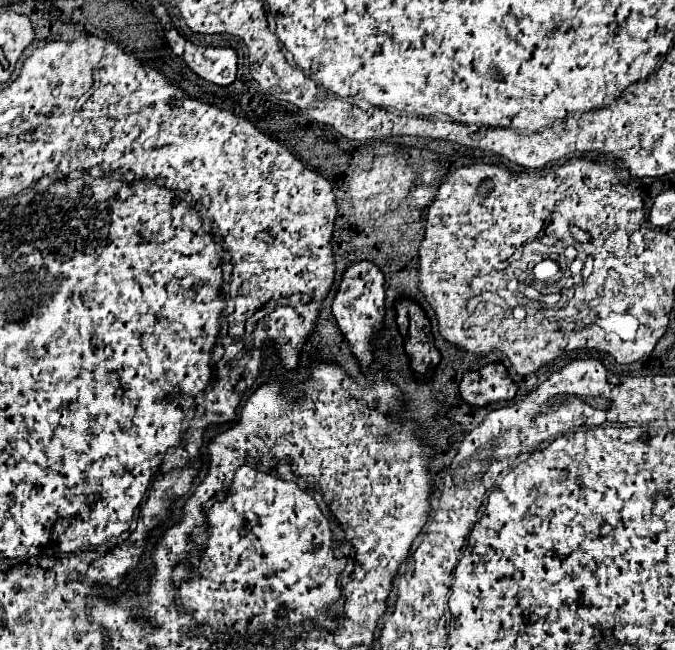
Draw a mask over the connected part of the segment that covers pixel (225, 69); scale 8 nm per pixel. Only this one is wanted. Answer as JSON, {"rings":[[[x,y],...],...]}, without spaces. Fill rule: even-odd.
{"rings":[[[176,29],[165,32],[174,54],[202,79],[216,85],[230,85],[236,79],[236,51],[232,47],[204,47],[184,39]]]}

